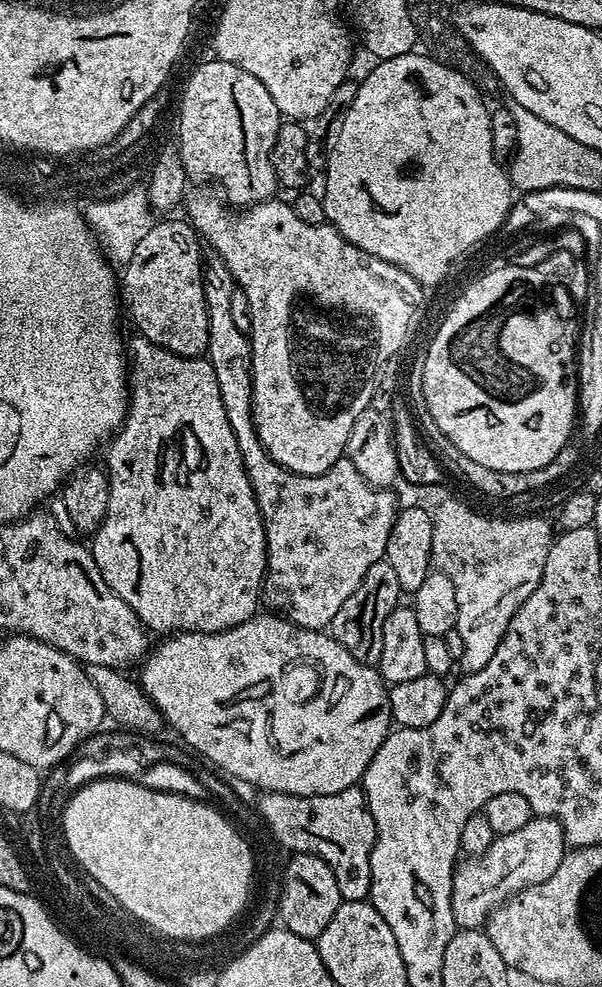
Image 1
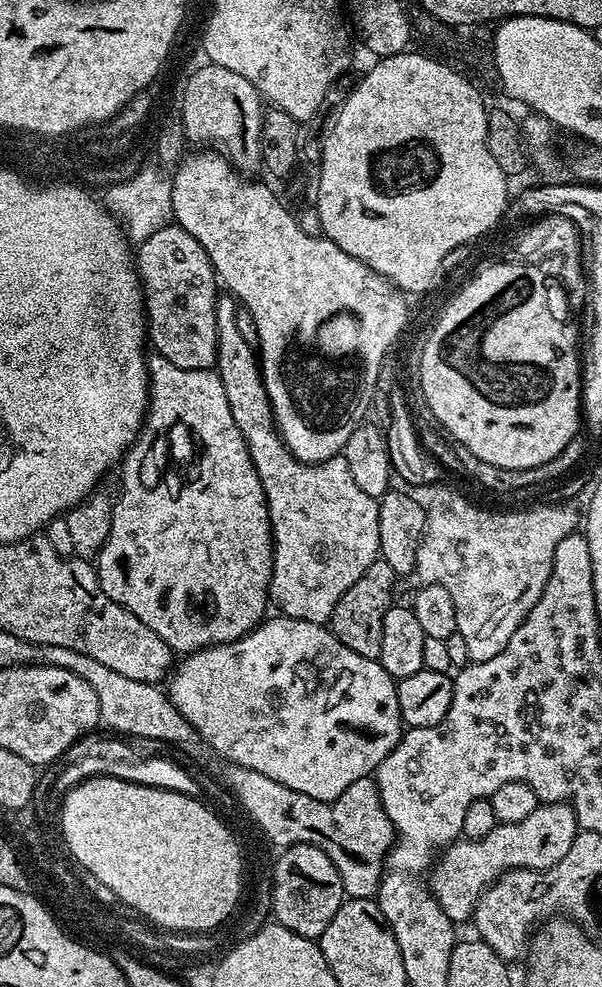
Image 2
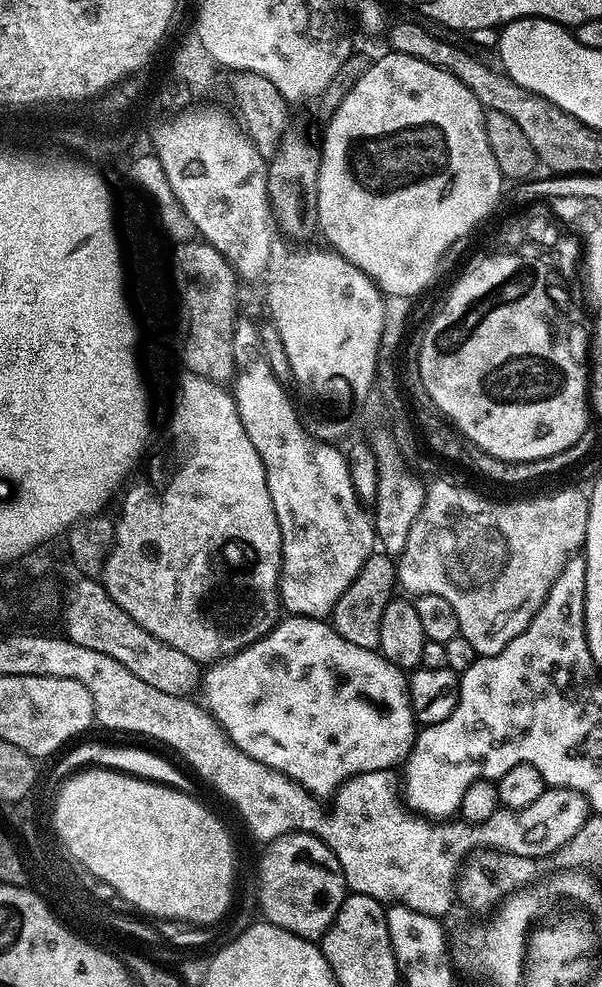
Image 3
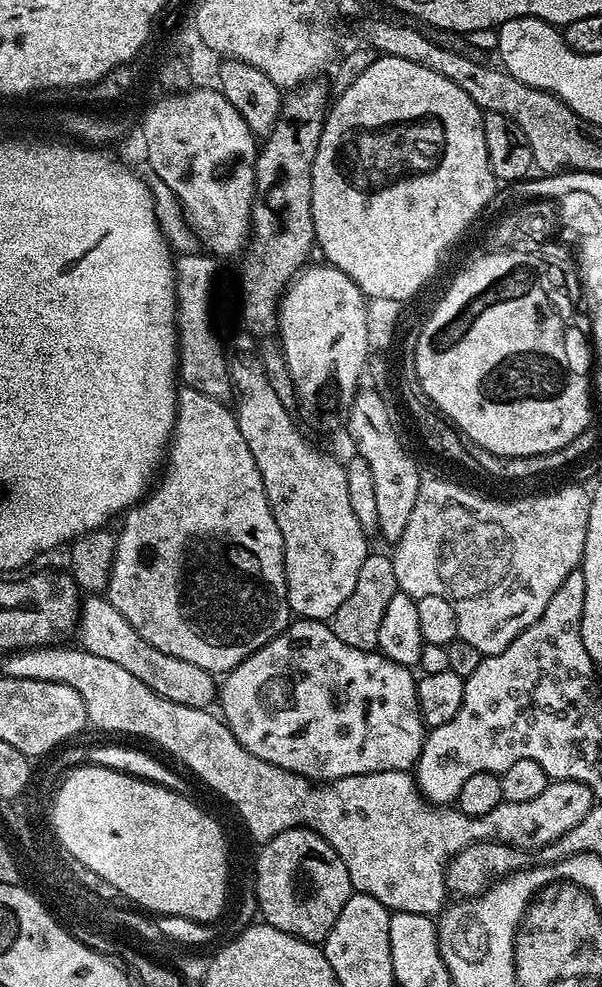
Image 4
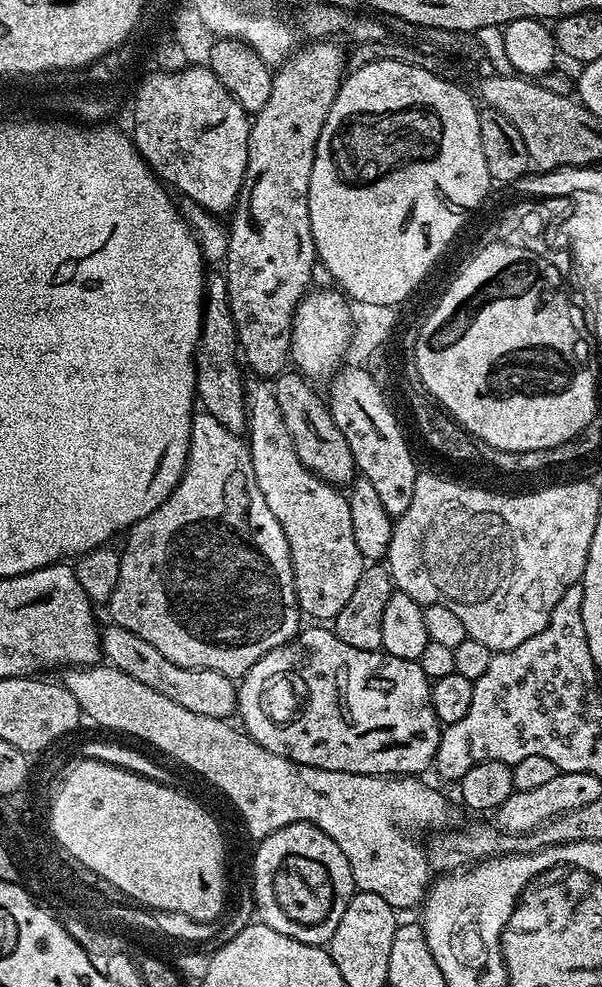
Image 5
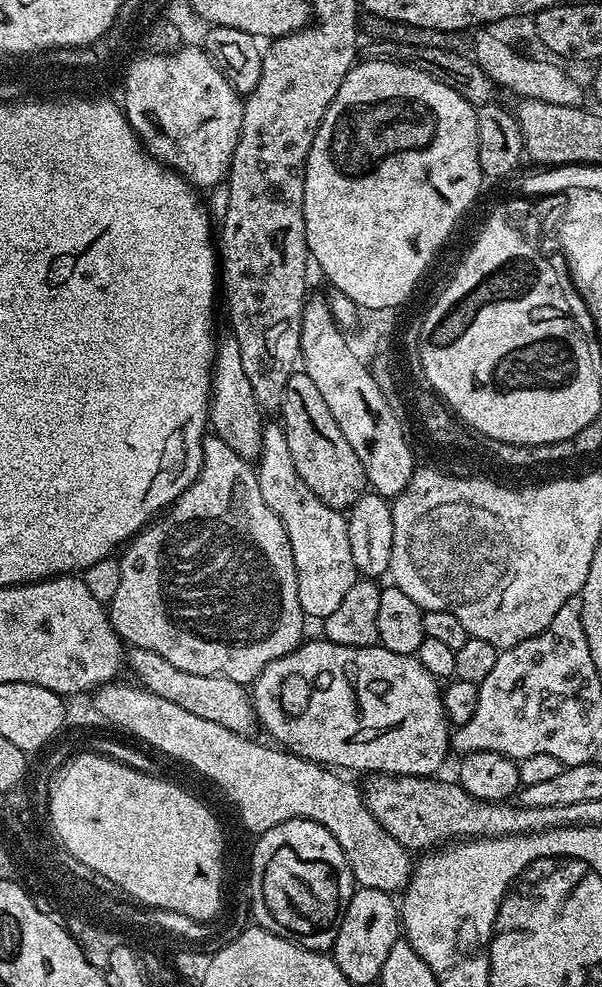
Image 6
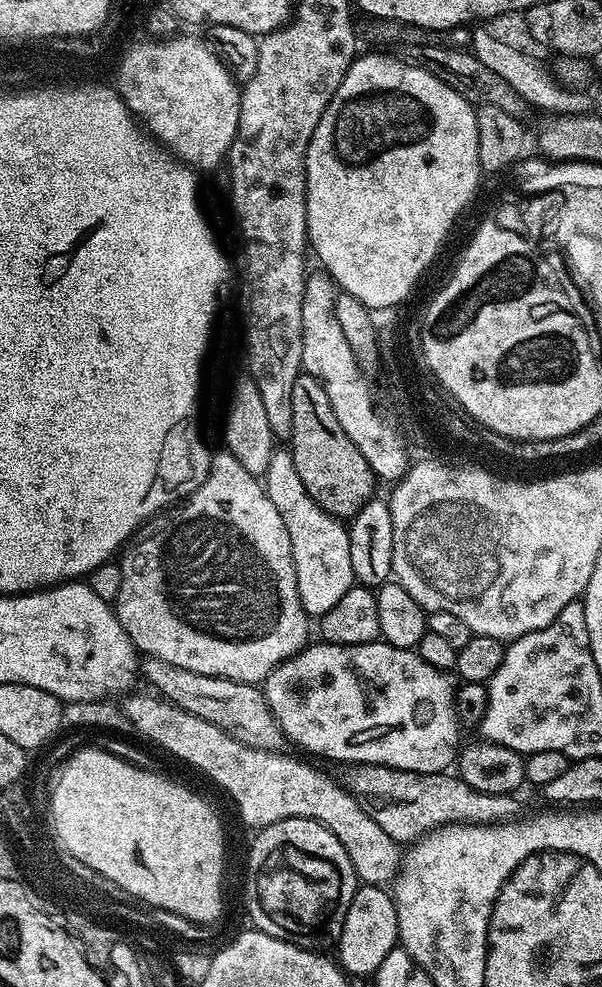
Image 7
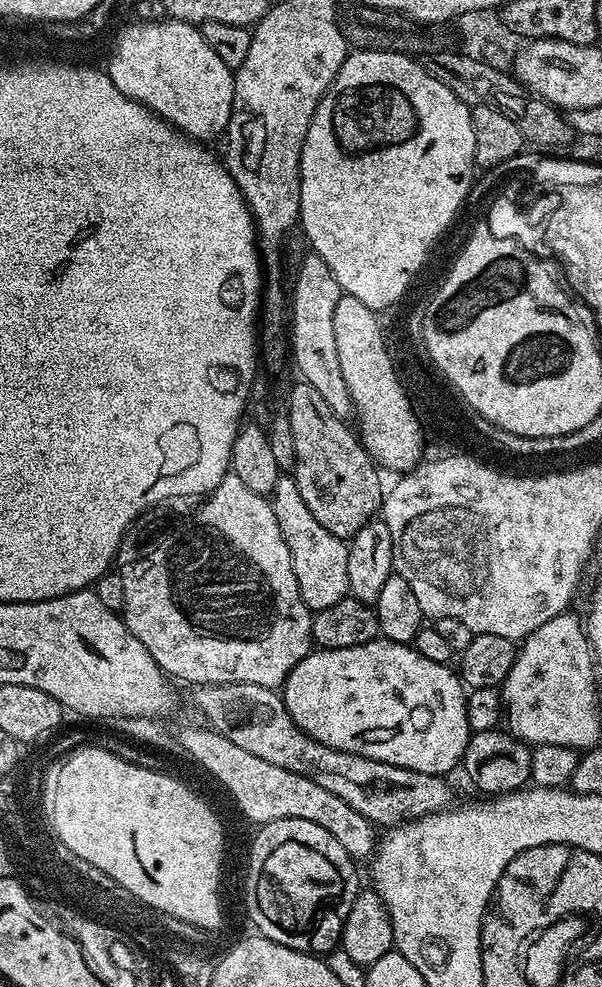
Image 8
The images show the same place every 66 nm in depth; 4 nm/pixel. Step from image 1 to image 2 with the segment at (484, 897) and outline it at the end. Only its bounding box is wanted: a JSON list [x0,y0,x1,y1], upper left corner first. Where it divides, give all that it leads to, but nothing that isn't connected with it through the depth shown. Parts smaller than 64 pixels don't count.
[430,803,577,922]

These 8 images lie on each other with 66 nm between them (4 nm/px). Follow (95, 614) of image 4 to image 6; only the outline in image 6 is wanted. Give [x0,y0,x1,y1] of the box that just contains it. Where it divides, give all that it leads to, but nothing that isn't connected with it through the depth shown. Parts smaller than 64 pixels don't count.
[126,648,257,737]

